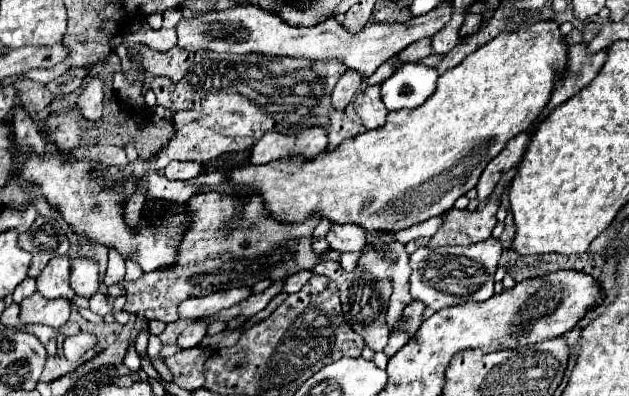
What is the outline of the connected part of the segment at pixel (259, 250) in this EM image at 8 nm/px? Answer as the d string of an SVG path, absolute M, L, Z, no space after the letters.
M207 192L207 194L197 194L189 200L189 210L193 214L193 224L191 230L187 230L181 246L179 246L179 256L177 256L177 264L165 270L157 270L157 272L149 272L143 274L139 280L135 282L119 282L125 290L127 290L127 304L123 310L143 316L147 320L161 320L165 324L179 320L177 314L177 306L193 296L207 296L219 290L229 290L229 288L241 288L241 286L253 286L255 282L263 280L263 278L271 278L271 280L281 280L287 278L291 274L297 274L301 270L313 270L315 264L324 260L332 260L340 262L340 252L330 250L324 256L318 256L312 250L312 234L319 223L319 218L311 216L307 218L303 224L281 224L269 216L265 216L263 210L263 202L259 198L253 198L247 202L247 206L241 210L241 218L237 224L237 228L233 230L233 234L223 234L221 230L231 224L231 214L235 212L239 202L235 202L235 196L219 196L217 192Z

